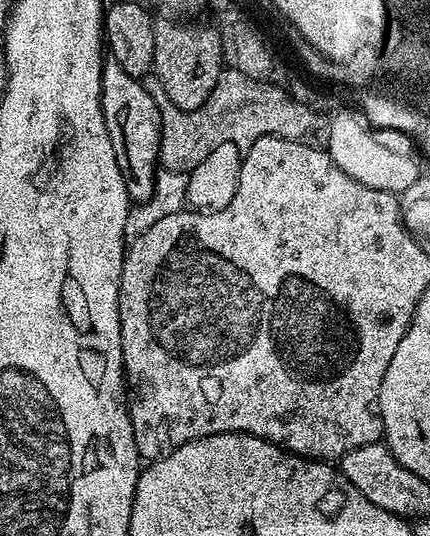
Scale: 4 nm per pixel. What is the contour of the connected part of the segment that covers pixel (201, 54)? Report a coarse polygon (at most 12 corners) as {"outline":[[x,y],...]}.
{"outline":[[154,17],[153,76],[181,109],[212,95],[224,62],[213,24]]}

